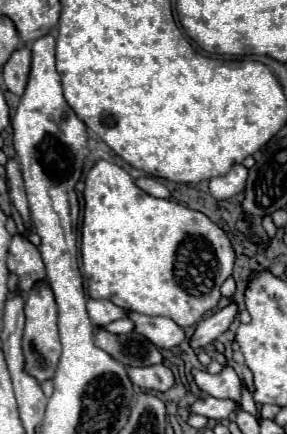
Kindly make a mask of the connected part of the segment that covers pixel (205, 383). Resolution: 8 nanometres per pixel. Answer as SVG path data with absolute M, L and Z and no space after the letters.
M224 367L220 375L210 375L206 371L194 371L194 381L202 391L216 399L230 399L240 403L242 399L242 385L238 383L238 375L232 367Z

